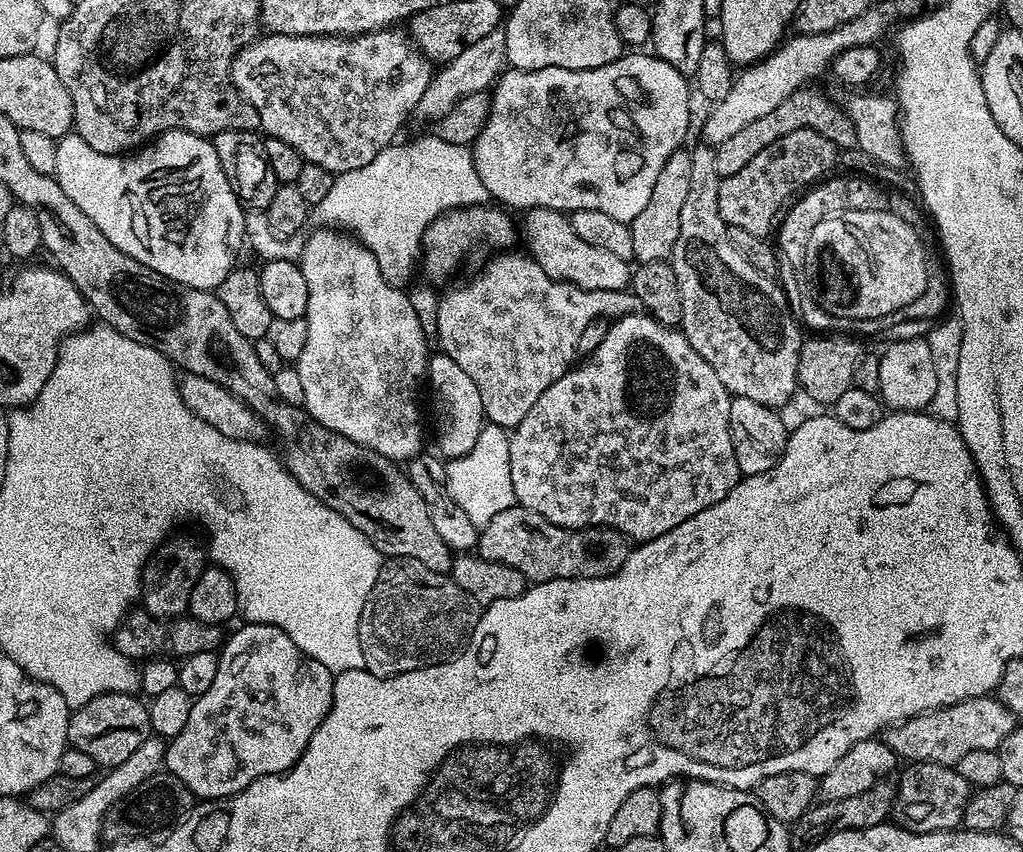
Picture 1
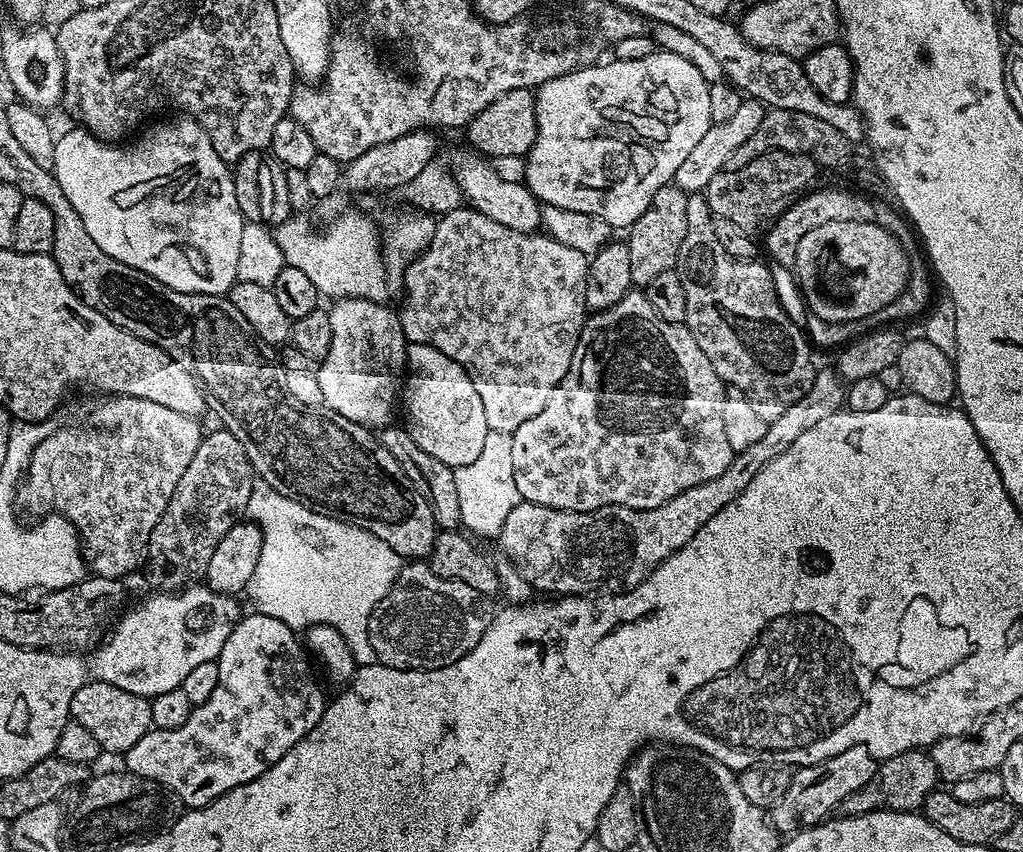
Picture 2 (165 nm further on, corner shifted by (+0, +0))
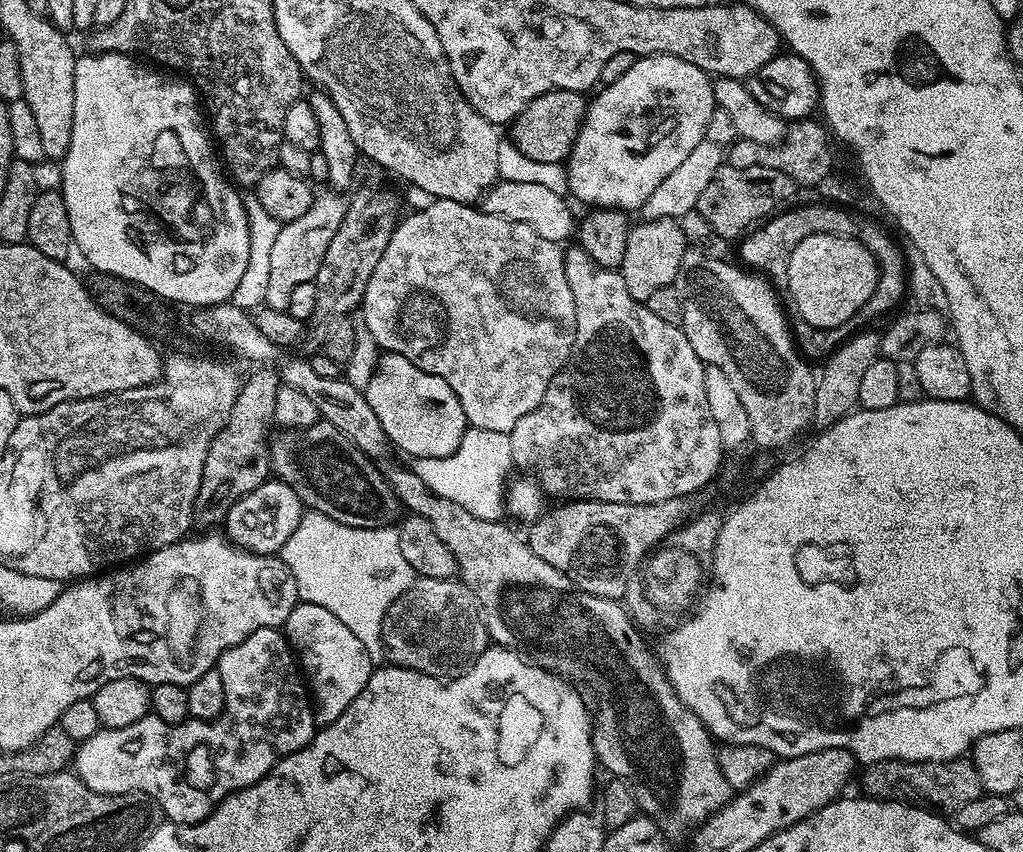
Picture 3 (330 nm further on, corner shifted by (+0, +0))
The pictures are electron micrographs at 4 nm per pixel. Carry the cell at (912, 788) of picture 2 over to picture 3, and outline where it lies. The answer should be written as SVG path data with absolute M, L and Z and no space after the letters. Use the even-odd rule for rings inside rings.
M971 759L883 760L867 765L860 776L863 795L874 800L896 800L937 814L954 814L966 802L982 794L980 779Z

